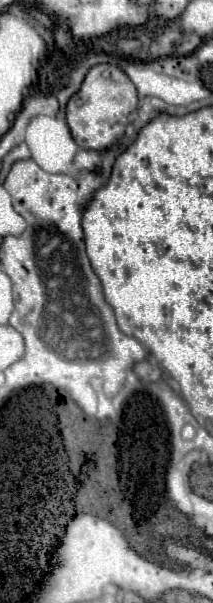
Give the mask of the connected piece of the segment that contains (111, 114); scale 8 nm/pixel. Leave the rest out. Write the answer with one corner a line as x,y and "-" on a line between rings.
95,65
87,73
79,93
67,105
67,125
71,129
75,143
89,151
107,149
125,135
129,115
137,109
137,103
139,103
137,89
119,67

